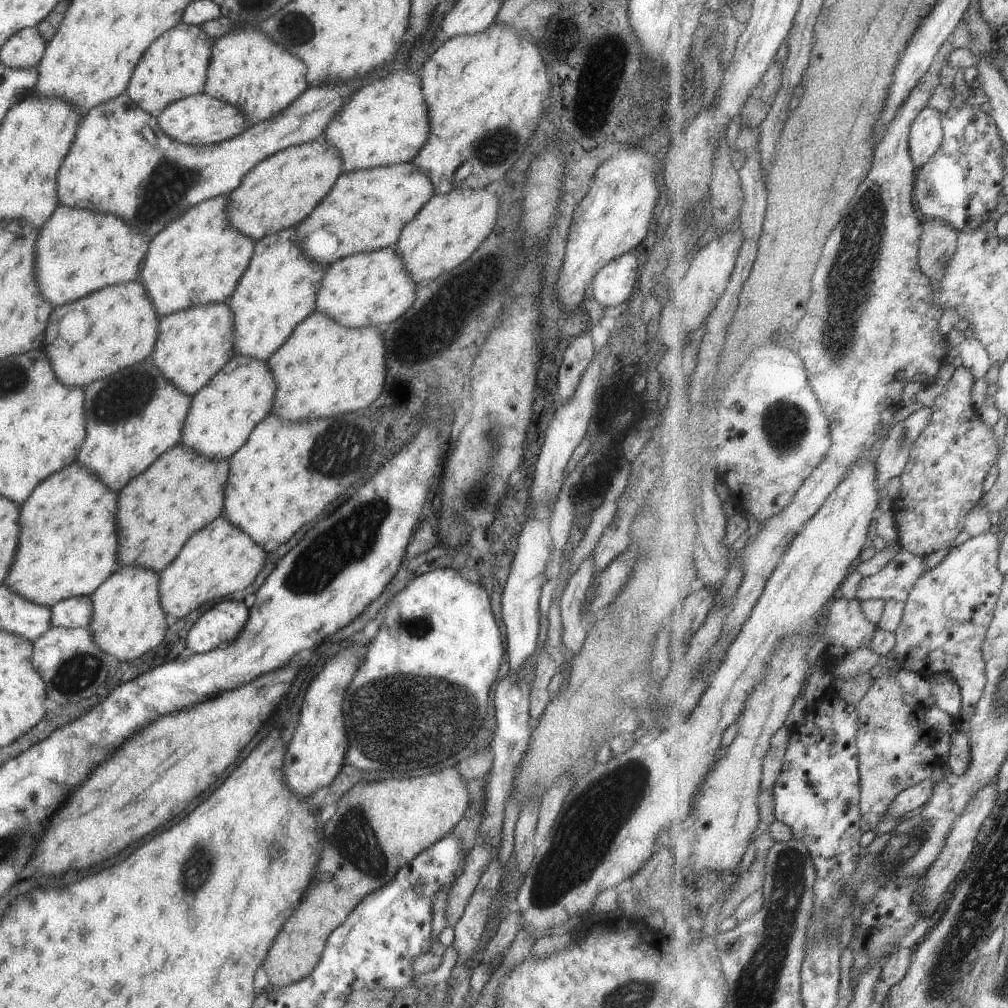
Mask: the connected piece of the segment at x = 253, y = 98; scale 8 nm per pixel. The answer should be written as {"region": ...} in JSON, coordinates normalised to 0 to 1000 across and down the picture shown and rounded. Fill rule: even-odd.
{"region":[[[241,23],[239,28],[230,29],[211,40],[200,92],[233,105],[241,115],[241,121],[245,119],[247,123],[253,124],[273,115],[306,87],[303,83],[304,70],[305,67],[301,65],[301,62],[297,62],[293,56],[289,56],[287,52],[271,44],[259,30],[251,28],[247,23]]]}

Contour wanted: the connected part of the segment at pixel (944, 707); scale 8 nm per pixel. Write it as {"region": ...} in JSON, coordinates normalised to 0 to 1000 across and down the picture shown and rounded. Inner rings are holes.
{"region":[[[938,668],[926,669],[921,676],[924,688],[930,696],[929,700],[949,716],[954,700],[954,689],[950,678]]]}

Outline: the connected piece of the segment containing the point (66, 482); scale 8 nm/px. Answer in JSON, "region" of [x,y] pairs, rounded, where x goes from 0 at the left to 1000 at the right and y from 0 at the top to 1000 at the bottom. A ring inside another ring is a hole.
{"region":[[[76,459],[64,462],[39,478],[39,482],[36,481],[35,486],[31,486],[31,490],[18,502],[17,544],[2,580],[39,601],[51,602],[74,590],[89,591],[108,569],[116,565],[112,500],[116,502],[114,488],[106,486],[86,464],[76,462]]]}

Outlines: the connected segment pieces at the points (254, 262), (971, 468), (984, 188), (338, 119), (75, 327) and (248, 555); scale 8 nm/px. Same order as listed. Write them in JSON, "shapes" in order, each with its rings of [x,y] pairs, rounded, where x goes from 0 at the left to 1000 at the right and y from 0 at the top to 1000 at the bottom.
{"shapes":[[[[293,225],[283,226],[273,232],[267,232],[252,240],[253,245],[245,266],[233,282],[233,288],[225,299],[231,312],[229,319],[229,337],[233,352],[245,353],[251,357],[265,358],[265,355],[289,332],[293,323],[312,310],[313,290],[316,286],[316,278],[322,265],[305,258],[293,240]]],[[[950,363],[938,381],[930,386],[926,402],[922,405],[924,417],[922,423],[916,427],[916,431],[904,448],[902,460],[898,462],[894,470],[895,484],[892,494],[886,497],[885,510],[890,518],[892,526],[892,539],[897,547],[906,548],[910,552],[920,553],[924,548],[939,546],[946,543],[947,534],[957,524],[959,512],[965,508],[965,504],[976,495],[977,486],[975,478],[985,462],[990,462],[994,450],[993,442],[989,440],[985,426],[978,421],[971,409],[965,405],[965,383],[967,375],[965,369],[957,363]]],[[[954,104],[949,107],[941,107],[936,113],[937,139],[932,147],[932,152],[924,157],[920,164],[912,167],[912,173],[908,179],[907,197],[908,203],[916,213],[916,219],[934,218],[936,222],[941,222],[950,230],[965,230],[970,228],[983,218],[983,210],[989,208],[991,196],[996,192],[995,175],[997,175],[997,165],[995,165],[995,145],[994,137],[984,115],[977,113],[968,105]]],[[[400,66],[399,70],[386,71],[354,87],[320,125],[318,134],[320,141],[334,149],[338,172],[342,172],[407,161],[424,139],[424,129],[426,121],[418,93],[418,79],[415,72]]],[[[140,281],[104,284],[52,308],[43,333],[43,347],[53,371],[63,381],[84,383],[118,365],[148,356],[156,335],[157,317]]],[[[221,512],[195,526],[174,555],[157,568],[156,587],[162,609],[182,613],[203,597],[227,591],[245,583],[259,565],[264,548],[245,530],[229,522]]]]}

